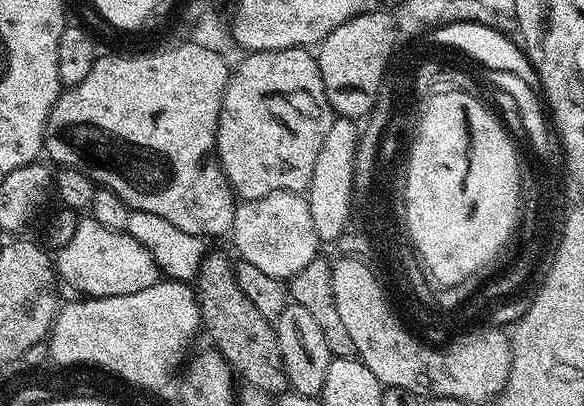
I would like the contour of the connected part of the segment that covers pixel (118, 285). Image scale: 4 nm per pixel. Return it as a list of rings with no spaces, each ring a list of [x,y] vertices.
[[[92,218],[78,219],[71,242],[55,256],[56,275],[66,280],[82,297],[131,295],[159,280],[157,264],[126,231],[108,229]]]

